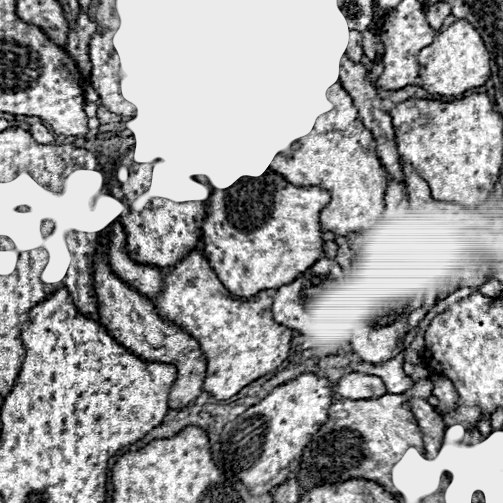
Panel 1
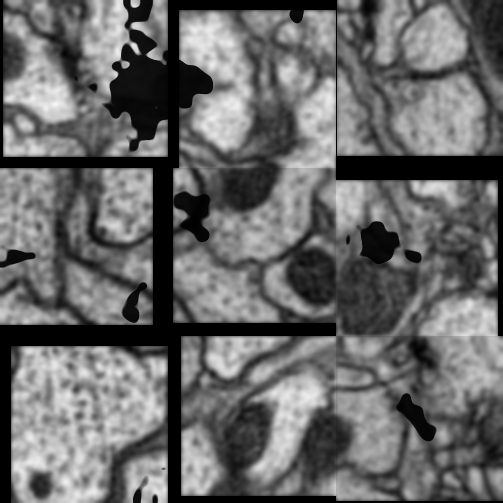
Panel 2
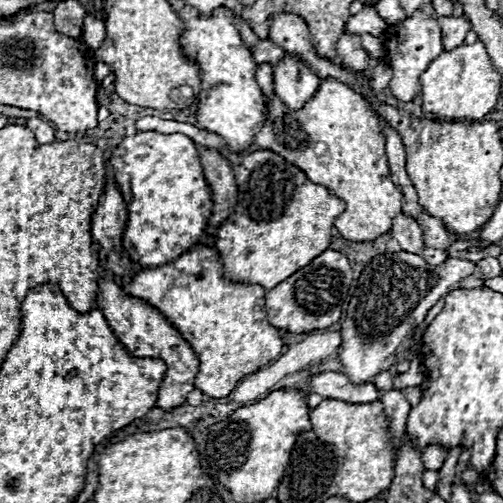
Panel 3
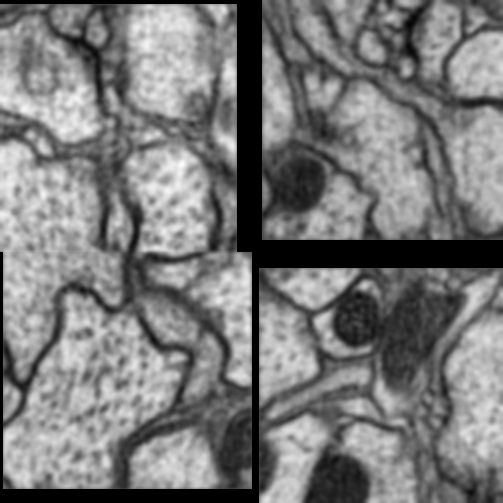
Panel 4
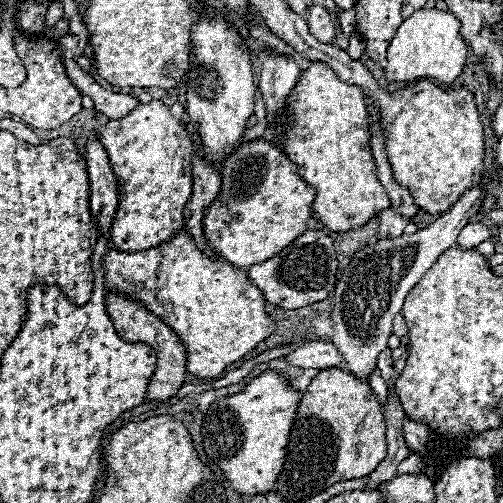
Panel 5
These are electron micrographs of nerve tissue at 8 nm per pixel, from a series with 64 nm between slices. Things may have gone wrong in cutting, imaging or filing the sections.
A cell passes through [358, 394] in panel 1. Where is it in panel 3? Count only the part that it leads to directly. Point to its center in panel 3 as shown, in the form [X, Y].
[334, 385]

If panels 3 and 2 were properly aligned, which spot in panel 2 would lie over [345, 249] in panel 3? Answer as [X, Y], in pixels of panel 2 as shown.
[333, 229]

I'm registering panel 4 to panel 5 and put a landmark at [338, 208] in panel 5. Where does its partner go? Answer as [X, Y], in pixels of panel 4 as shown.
[394, 225]

